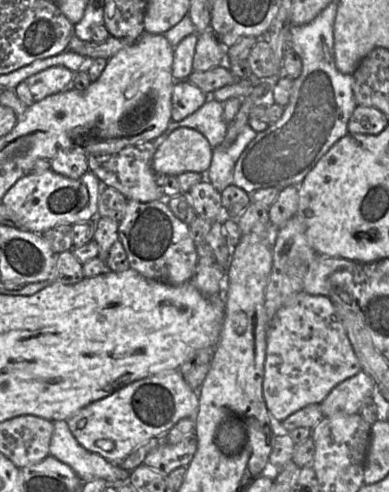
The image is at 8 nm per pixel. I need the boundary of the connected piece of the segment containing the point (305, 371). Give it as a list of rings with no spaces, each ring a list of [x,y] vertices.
[[[301,291],[269,322],[262,386],[266,407],[277,425],[307,405],[320,404],[336,385],[360,371],[361,364],[329,297]]]

